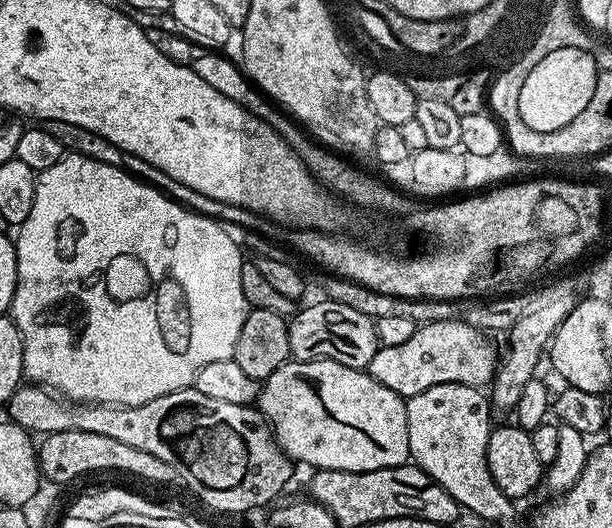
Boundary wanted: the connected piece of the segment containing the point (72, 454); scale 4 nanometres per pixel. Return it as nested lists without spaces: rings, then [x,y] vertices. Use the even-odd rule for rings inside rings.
[[[60,430],[45,433],[41,440],[37,445],[41,475],[57,486],[64,486],[69,480],[74,480],[85,472],[127,472],[130,476],[139,476],[140,479],[151,480],[154,484],[166,484],[176,476],[174,468],[168,466],[168,462],[160,462],[156,454],[136,450],[136,446],[124,446],[124,442],[104,438],[104,434],[92,434],[84,430]]]

